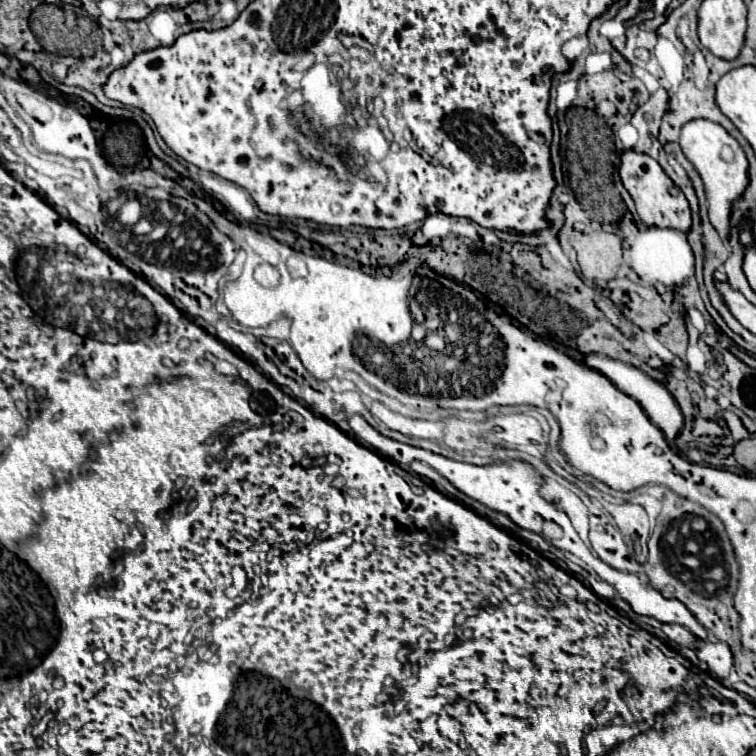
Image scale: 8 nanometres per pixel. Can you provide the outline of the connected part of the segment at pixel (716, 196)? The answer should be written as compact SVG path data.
M694 119L686 123L680 131L680 147L688 161L694 165L694 169L700 173L706 197L708 197L708 215L710 223L718 231L724 243L728 243L730 237L730 213L736 199L742 197L744 189L750 183L748 177L748 159L740 143L718 123L712 123L708 119Z

